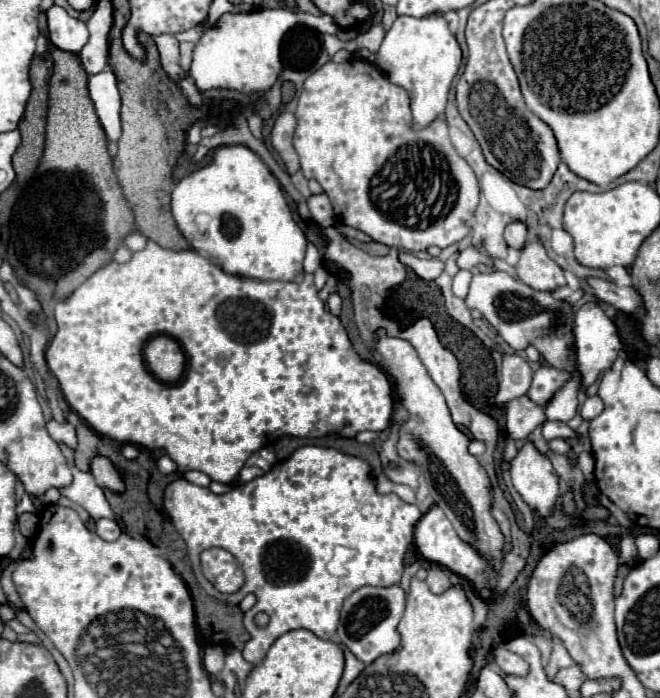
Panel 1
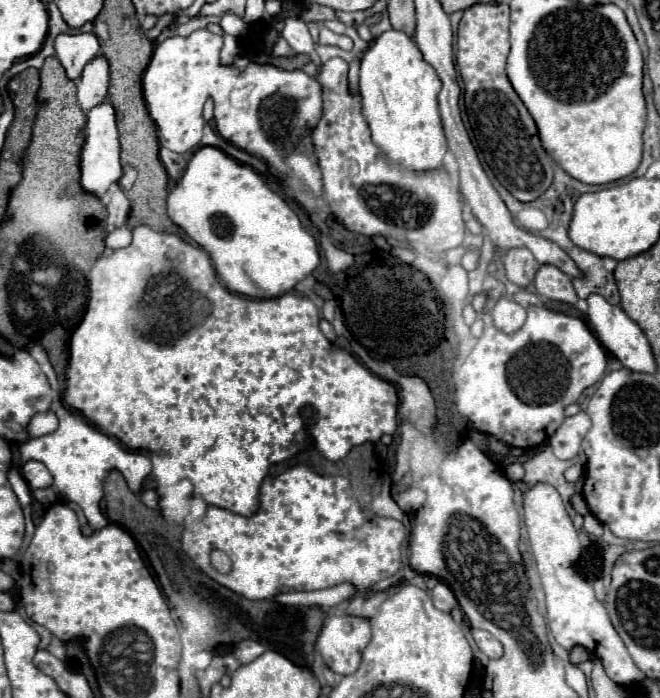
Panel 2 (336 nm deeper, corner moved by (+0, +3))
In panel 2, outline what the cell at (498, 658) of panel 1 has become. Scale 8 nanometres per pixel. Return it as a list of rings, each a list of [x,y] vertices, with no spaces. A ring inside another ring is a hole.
[[[471,628],[471,636],[477,644],[477,648],[487,654],[489,658],[501,658],[503,656],[503,646],[499,644],[499,640],[495,640],[495,636],[491,636],[487,630],[477,630]]]

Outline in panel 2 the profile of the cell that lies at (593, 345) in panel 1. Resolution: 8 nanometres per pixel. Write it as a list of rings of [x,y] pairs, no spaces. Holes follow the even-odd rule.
[[[529,306],[529,308],[527,308],[527,320],[525,320],[525,324],[523,324],[517,332],[513,332],[513,334],[505,334],[505,332],[497,330],[495,324],[493,324],[491,312],[485,312],[485,314],[483,314],[483,322],[485,322],[485,332],[483,332],[483,336],[477,340],[473,352],[471,352],[469,358],[461,364],[459,372],[455,374],[455,406],[457,406],[457,412],[459,412],[461,416],[465,416],[465,420],[479,430],[479,432],[491,434],[491,436],[495,436],[499,442],[503,442],[503,444],[507,444],[507,446],[511,446],[511,448],[523,448],[523,450],[527,450],[527,448],[537,448],[537,446],[541,446],[543,442],[547,442],[547,440],[555,434],[555,430],[563,424],[563,420],[565,420],[563,410],[565,410],[569,404],[577,402],[585,388],[593,386],[595,382],[599,382],[599,380],[603,378],[605,368],[607,368],[605,350],[603,350],[603,346],[599,344],[599,340],[591,334],[591,330],[587,328],[587,324],[585,324],[583,320],[579,320],[579,318],[575,318],[575,316],[561,314],[561,312],[553,312],[553,310],[543,308],[543,306]]]

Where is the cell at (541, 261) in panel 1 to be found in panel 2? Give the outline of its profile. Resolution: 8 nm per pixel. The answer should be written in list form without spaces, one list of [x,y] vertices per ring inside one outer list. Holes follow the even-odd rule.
[[[541,266],[535,276],[535,288],[537,294],[543,298],[575,304],[579,298],[575,296],[575,288],[571,284],[571,278],[563,274],[555,266]]]

